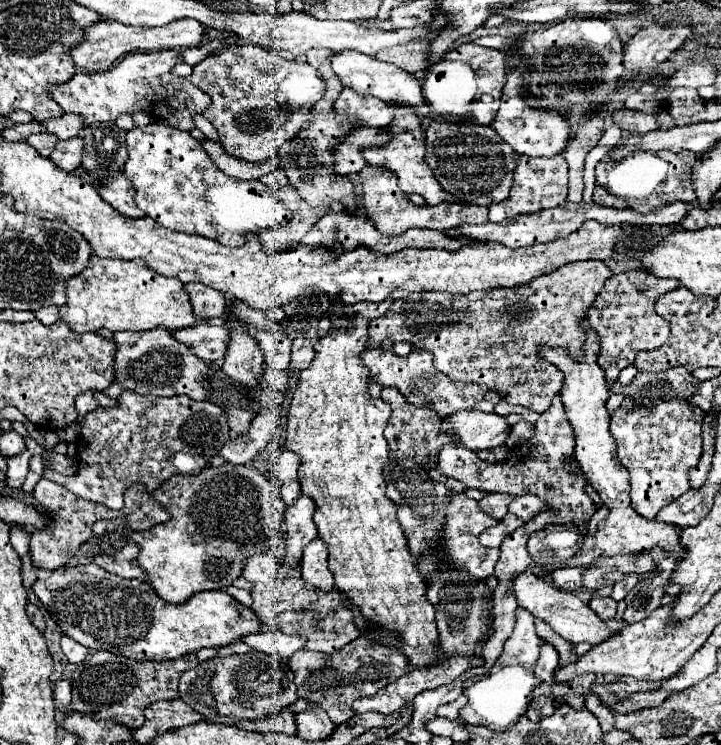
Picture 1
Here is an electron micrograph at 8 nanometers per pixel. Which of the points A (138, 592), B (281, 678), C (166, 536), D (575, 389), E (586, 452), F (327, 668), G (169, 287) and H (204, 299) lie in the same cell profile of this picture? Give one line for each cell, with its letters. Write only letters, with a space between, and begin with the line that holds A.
A
B
C
D E
F
G
H

